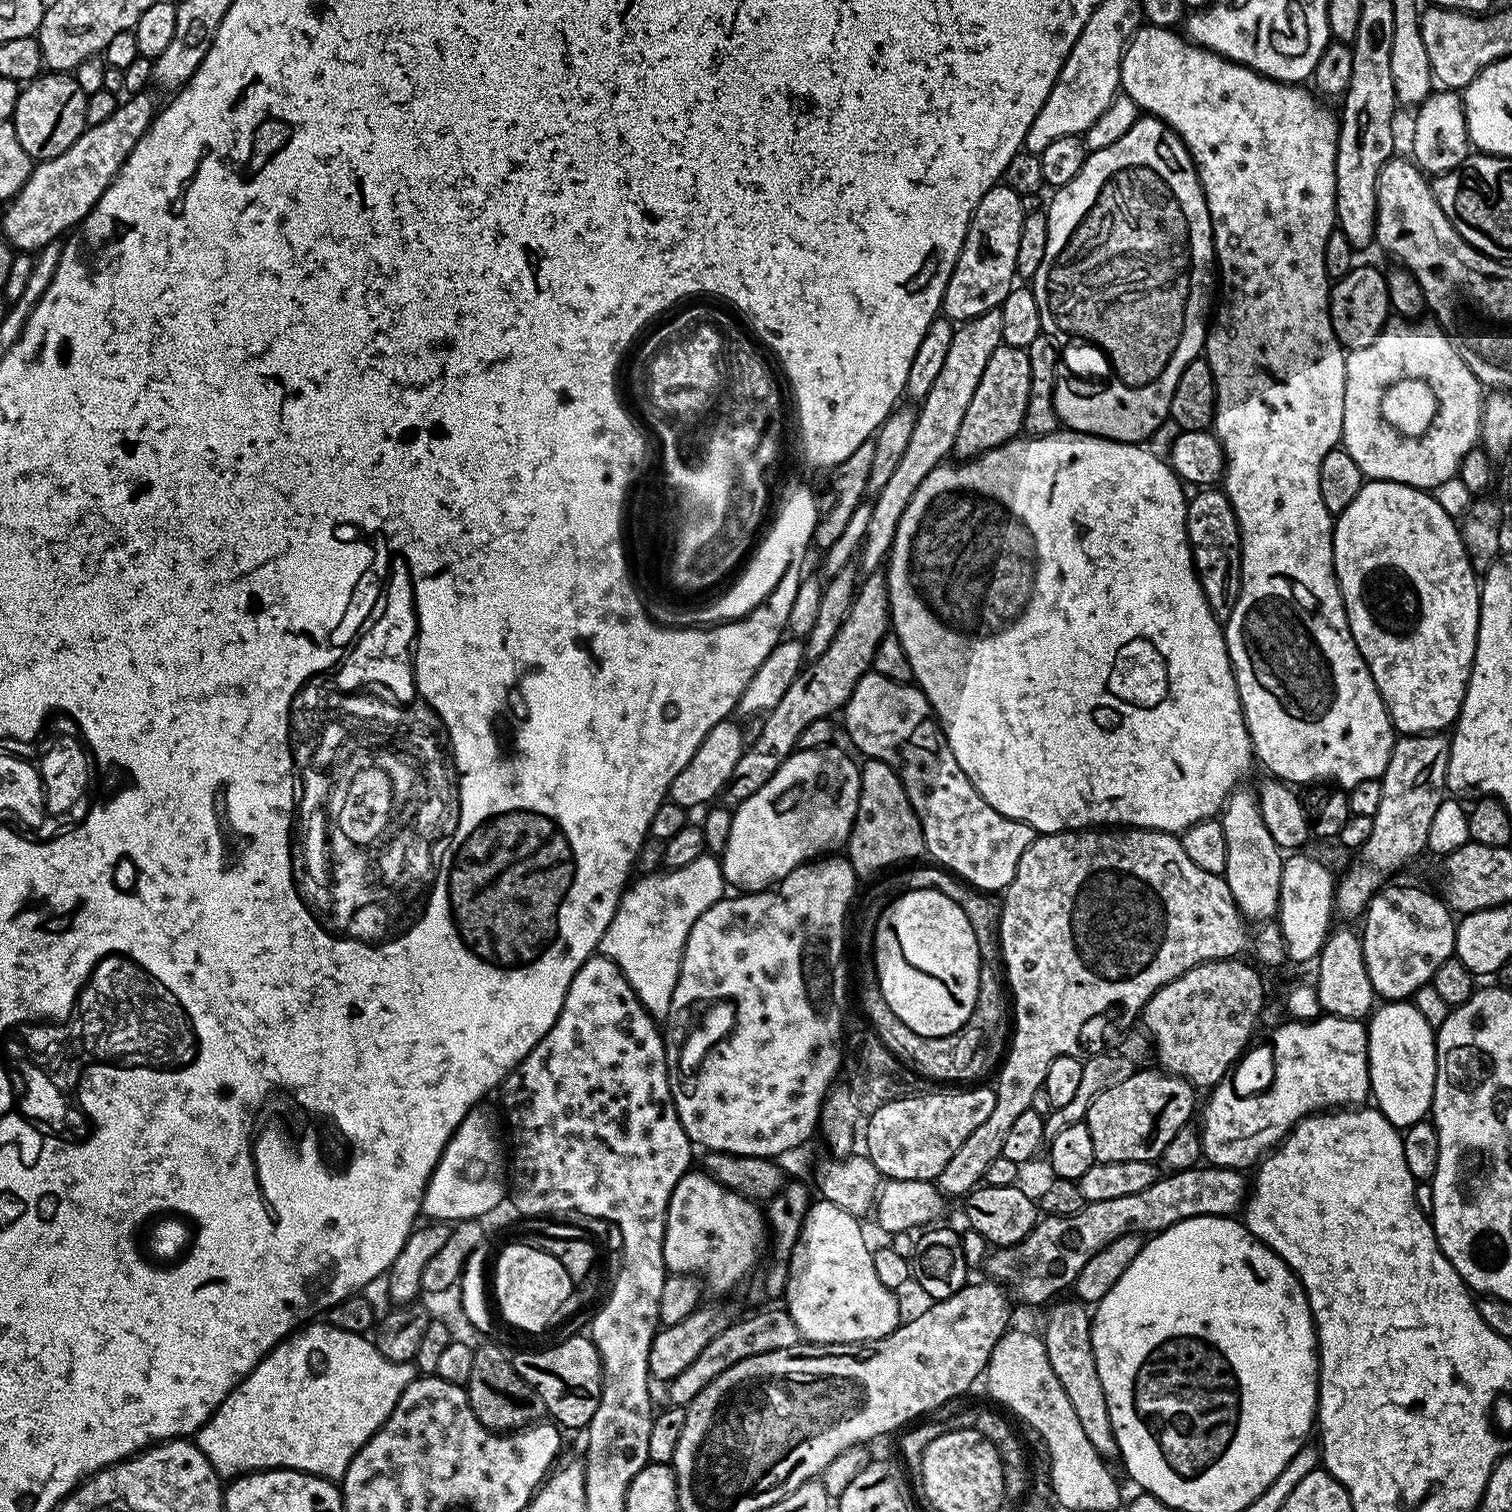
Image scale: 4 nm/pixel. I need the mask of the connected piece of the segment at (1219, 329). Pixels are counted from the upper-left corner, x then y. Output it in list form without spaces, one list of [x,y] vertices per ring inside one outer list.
[[[1145,23],[1143,26],[1137,28],[1136,33],[1133,34],[1131,40],[1128,41],[1128,45],[1125,46],[1124,57],[1120,60],[1120,88],[1122,89],[1123,95],[1129,96],[1129,98],[1136,103],[1137,109],[1139,109],[1141,113],[1155,116],[1157,120],[1161,120],[1163,124],[1173,128],[1173,130],[1180,135],[1181,142],[1184,143],[1189,154],[1192,155],[1192,163],[1196,166],[1196,173],[1200,179],[1200,188],[1204,191],[1204,200],[1208,203],[1208,213],[1212,219],[1212,243],[1216,246],[1216,264],[1218,265],[1218,303],[1215,305],[1214,315],[1211,317],[1208,326],[1208,335],[1204,341],[1203,355],[1206,357],[1210,370],[1214,374],[1214,386],[1216,387],[1216,414],[1212,417],[1211,427],[1214,429],[1216,436],[1220,439],[1220,445],[1224,451],[1222,490],[1228,495],[1228,501],[1234,510],[1236,521],[1240,527],[1240,597],[1234,606],[1234,614],[1230,614],[1230,618],[1223,625],[1224,640],[1228,643],[1228,657],[1232,663],[1232,673],[1234,674],[1236,685],[1238,686],[1240,705],[1244,711],[1244,721],[1246,722],[1248,733],[1252,739],[1252,751],[1255,759],[1259,761],[1259,763],[1261,760],[1261,762],[1272,771],[1269,773],[1271,773],[1275,779],[1281,782],[1287,782],[1292,786],[1297,786],[1296,784],[1312,784],[1315,780],[1337,780],[1337,782],[1340,783],[1337,785],[1339,785],[1341,789],[1351,790],[1358,782],[1380,780],[1381,777],[1383,777],[1386,766],[1390,762],[1392,748],[1396,744],[1398,736],[1393,729],[1392,720],[1388,716],[1386,706],[1378,694],[1378,686],[1374,686],[1374,678],[1370,674],[1370,670],[1366,666],[1366,662],[1362,658],[1362,654],[1358,650],[1358,646],[1350,634],[1350,626],[1348,625],[1348,619],[1346,618],[1342,594],[1340,593],[1340,587],[1336,581],[1336,567],[1332,564],[1332,530],[1334,527],[1334,516],[1333,513],[1326,510],[1326,502],[1322,502],[1322,490],[1318,487],[1318,470],[1322,470],[1322,458],[1326,458],[1326,454],[1329,450],[1337,447],[1337,445],[1341,443],[1344,435],[1344,387],[1346,386],[1346,366],[1344,365],[1344,358],[1346,349],[1344,345],[1341,344],[1339,338],[1334,334],[1334,326],[1330,322],[1330,314],[1328,313],[1330,281],[1326,274],[1326,262],[1324,261],[1324,255],[1326,254],[1326,238],[1330,238],[1330,234],[1337,227],[1336,139],[1340,133],[1338,120],[1333,113],[1331,116],[1331,114],[1319,104],[1321,101],[1317,99],[1315,95],[1312,95],[1313,97],[1308,96],[1308,92],[1304,89],[1304,86],[1301,86],[1300,84],[1283,84],[1277,80],[1266,78],[1262,74],[1255,72],[1254,69],[1247,68],[1244,64],[1236,64],[1233,60],[1227,60],[1225,56],[1219,56],[1218,53],[1212,52],[1208,48],[1201,48],[1199,43],[1193,42],[1183,35],[1180,37],[1178,33],[1179,31],[1170,28],[1159,28],[1158,26],[1149,23]]]

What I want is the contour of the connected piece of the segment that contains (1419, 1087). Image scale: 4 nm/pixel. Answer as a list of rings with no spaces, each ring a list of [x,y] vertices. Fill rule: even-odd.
[[[1387,1001],[1371,1013],[1367,1023],[1368,1069],[1371,1095],[1380,1112],[1403,1130],[1417,1124],[1431,1111],[1436,1085],[1435,1029],[1411,1001]]]

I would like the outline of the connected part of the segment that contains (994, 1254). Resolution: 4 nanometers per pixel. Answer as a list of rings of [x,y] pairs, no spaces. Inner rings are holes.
[[[1211,1166],[1169,1171],[1146,1186],[1146,1190],[1138,1190],[1138,1194],[1126,1194],[1126,1198],[1110,1198],[1106,1202],[1085,1203],[1078,1214],[1044,1216],[1037,1219],[1034,1230],[1030,1230],[1022,1242],[989,1251],[986,1261],[986,1269],[992,1275],[989,1277],[1007,1289],[1017,1301],[1047,1305],[1061,1295],[1059,1292],[1063,1288],[1071,1289],[1082,1266],[1086,1266],[1098,1250],[1110,1246],[1114,1238],[1165,1232],[1170,1226],[1195,1216],[1235,1217],[1246,1203],[1244,1176],[1243,1171],[1234,1168]]]

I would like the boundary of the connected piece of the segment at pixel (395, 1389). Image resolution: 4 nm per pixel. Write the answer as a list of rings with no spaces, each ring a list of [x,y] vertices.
[[[309,1323],[307,1326],[285,1336],[268,1355],[260,1359],[256,1369],[248,1373],[244,1381],[235,1390],[229,1392],[226,1399],[221,1402],[220,1408],[214,1410],[214,1414],[197,1430],[194,1442],[202,1450],[202,1454],[206,1454],[206,1458],[215,1466],[217,1472],[221,1474],[227,1474],[227,1472],[247,1474],[274,1468],[290,1468],[294,1472],[307,1472],[309,1476],[323,1476],[326,1480],[339,1481],[346,1474],[354,1454],[358,1454],[360,1447],[384,1425],[388,1413],[394,1410],[396,1398],[404,1393],[406,1386],[412,1384],[414,1368],[411,1363],[395,1364],[390,1362],[385,1356],[381,1356],[380,1351],[374,1347],[371,1339],[358,1334],[350,1334],[346,1330],[338,1330],[334,1324],[316,1323]]]

